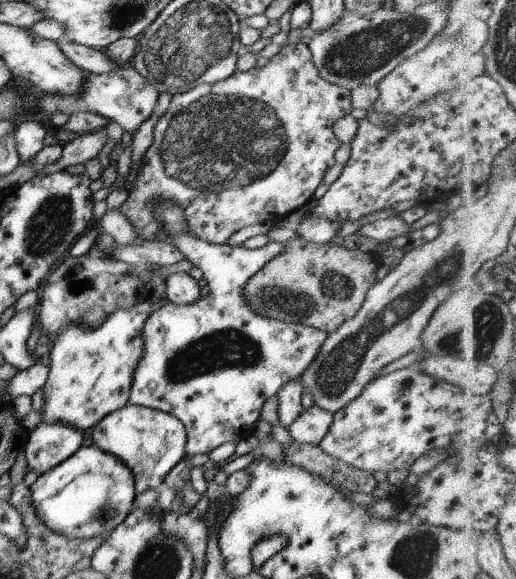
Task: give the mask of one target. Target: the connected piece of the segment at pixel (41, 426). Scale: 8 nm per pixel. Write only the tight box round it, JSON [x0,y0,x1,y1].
[24,422,82,476]

